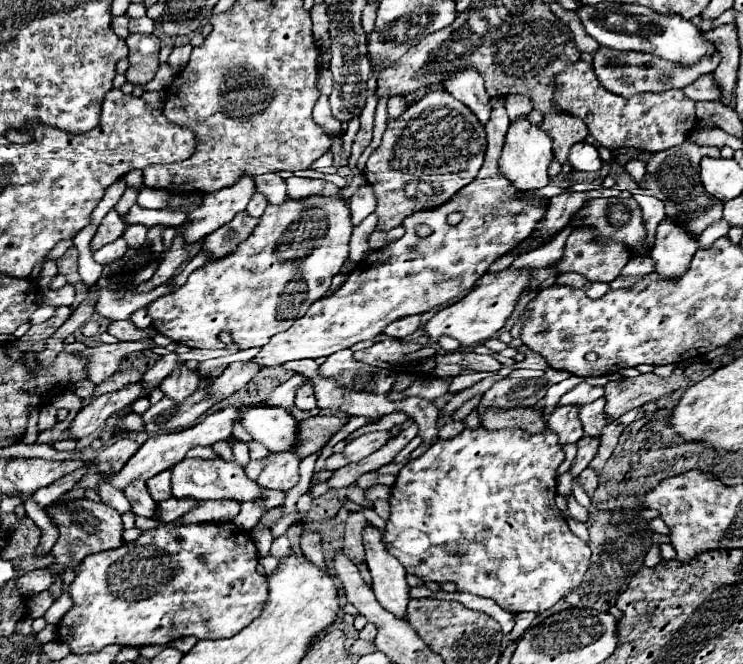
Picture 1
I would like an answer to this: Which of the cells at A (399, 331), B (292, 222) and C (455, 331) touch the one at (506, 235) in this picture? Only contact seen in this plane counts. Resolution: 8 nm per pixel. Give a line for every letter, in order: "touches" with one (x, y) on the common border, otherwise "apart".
A: touches (399, 318)
B: touches (294, 321)
C: touches (477, 280)

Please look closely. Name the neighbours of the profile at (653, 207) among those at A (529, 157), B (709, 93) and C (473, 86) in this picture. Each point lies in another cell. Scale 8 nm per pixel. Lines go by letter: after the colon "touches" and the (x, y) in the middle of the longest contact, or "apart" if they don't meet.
A: apart
B: apart
C: apart

